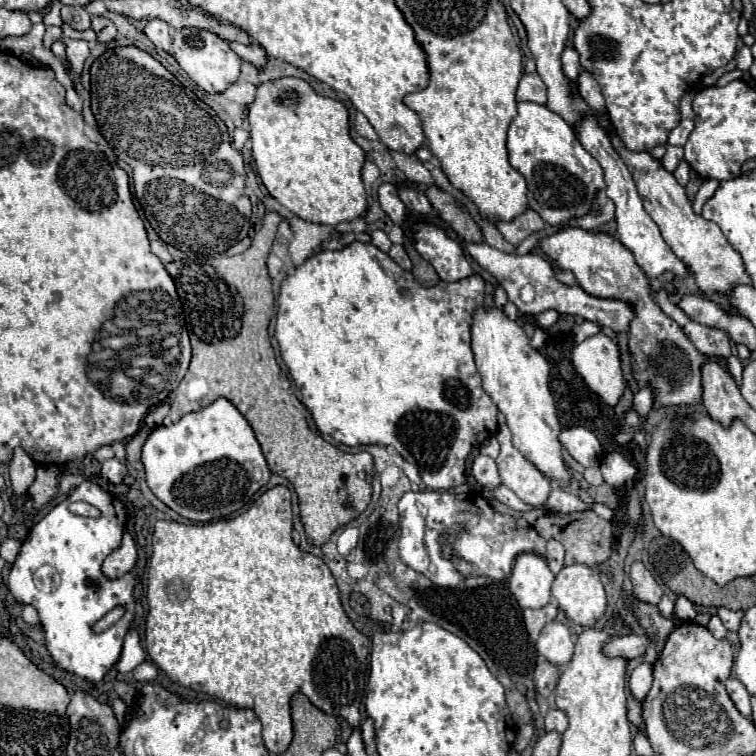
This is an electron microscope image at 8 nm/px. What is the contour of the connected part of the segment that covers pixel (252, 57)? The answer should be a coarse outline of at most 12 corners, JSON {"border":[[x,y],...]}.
{"border":[[259,45],[229,47],[243,59],[261,67],[267,63]]}

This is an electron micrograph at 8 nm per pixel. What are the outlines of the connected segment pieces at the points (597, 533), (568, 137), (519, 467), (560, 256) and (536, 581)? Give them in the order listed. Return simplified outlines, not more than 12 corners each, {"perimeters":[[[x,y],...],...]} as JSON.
{"perimeters":[[[595,511],[545,513],[535,531],[565,547],[565,565],[597,567],[613,525]],[[519,103],[511,165],[549,225],[587,215],[603,169],[545,105]],[[507,425],[495,437],[501,483],[525,503],[543,505],[551,481],[513,447]],[[563,227],[541,251],[631,305],[629,359],[653,407],[701,403],[705,357],[619,239]],[[521,553],[509,589],[523,609],[551,601],[555,575],[535,553]]]}

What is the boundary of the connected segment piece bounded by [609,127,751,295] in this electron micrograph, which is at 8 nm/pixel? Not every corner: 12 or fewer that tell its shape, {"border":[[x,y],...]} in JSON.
{"border":[[615,151],[705,295],[751,283],[741,255],[649,151]]}

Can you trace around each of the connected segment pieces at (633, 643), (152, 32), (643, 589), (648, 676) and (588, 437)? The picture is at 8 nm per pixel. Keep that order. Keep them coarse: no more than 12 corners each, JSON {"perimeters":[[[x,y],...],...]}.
{"perimeters":[[[645,635],[609,637],[603,655],[635,659],[645,655]],[[151,19],[143,33],[157,49],[171,51],[173,29]],[[641,561],[631,565],[637,599],[659,603],[663,591]],[[637,665],[629,679],[631,695],[643,701],[651,689],[653,665]],[[567,427],[559,441],[583,467],[599,465],[601,443],[589,429]]]}

